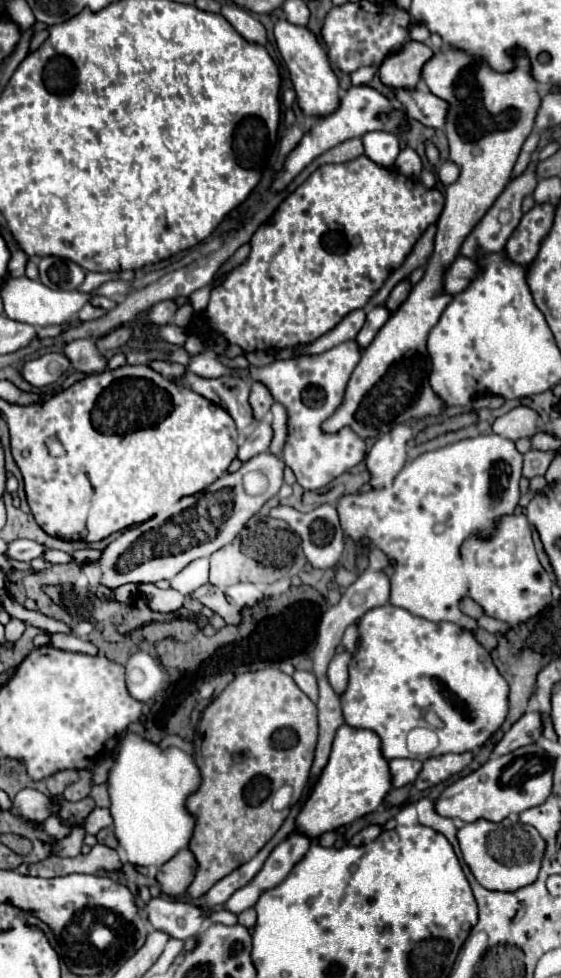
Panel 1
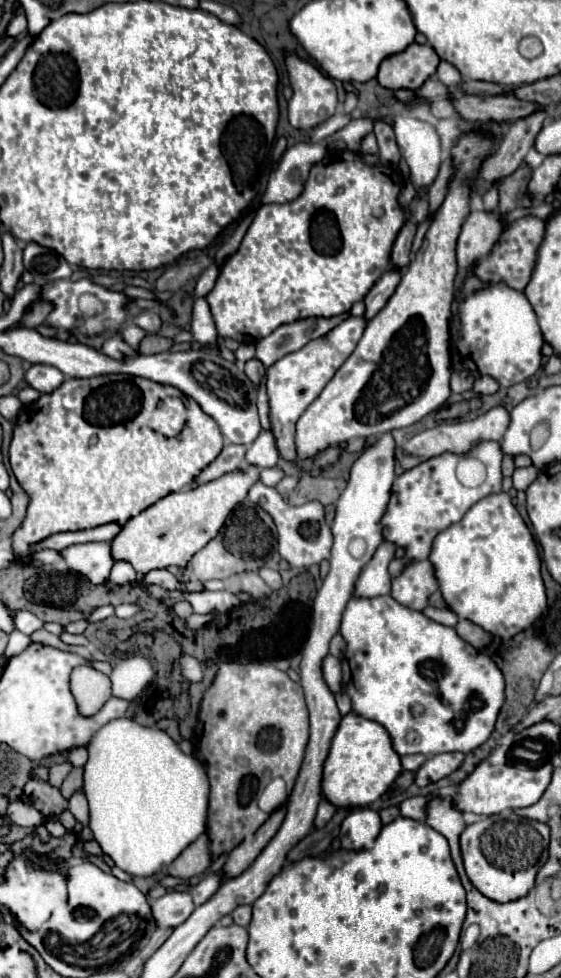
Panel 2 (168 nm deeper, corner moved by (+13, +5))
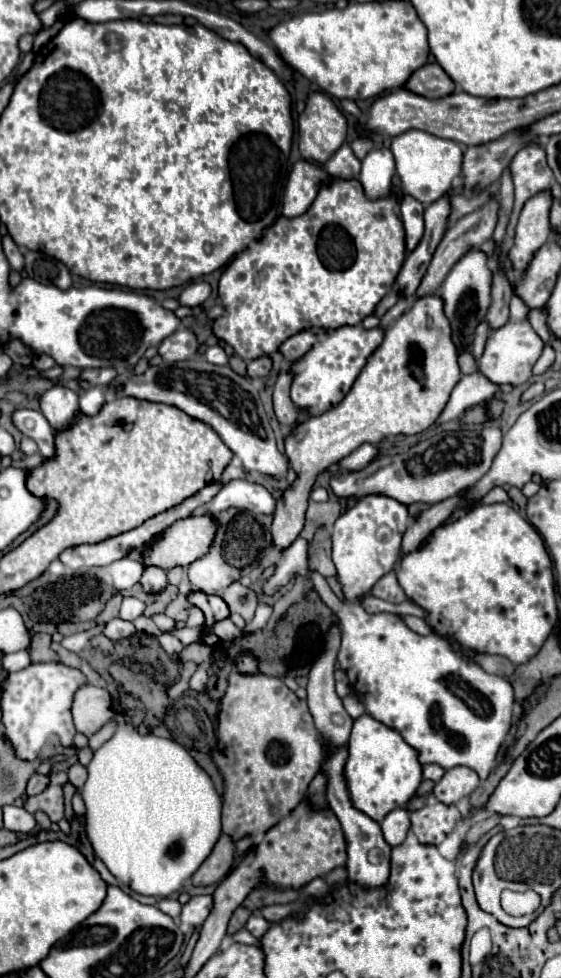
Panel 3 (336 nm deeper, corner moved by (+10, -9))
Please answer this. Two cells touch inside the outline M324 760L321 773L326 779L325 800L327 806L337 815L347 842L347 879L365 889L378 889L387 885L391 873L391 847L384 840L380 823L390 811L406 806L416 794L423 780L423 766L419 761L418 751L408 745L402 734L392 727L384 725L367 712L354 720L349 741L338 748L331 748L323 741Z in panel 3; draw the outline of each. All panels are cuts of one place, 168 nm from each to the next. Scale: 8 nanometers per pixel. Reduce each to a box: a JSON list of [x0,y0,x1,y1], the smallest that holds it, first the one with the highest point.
[[344,712,423,824],[321,741,391,889]]

